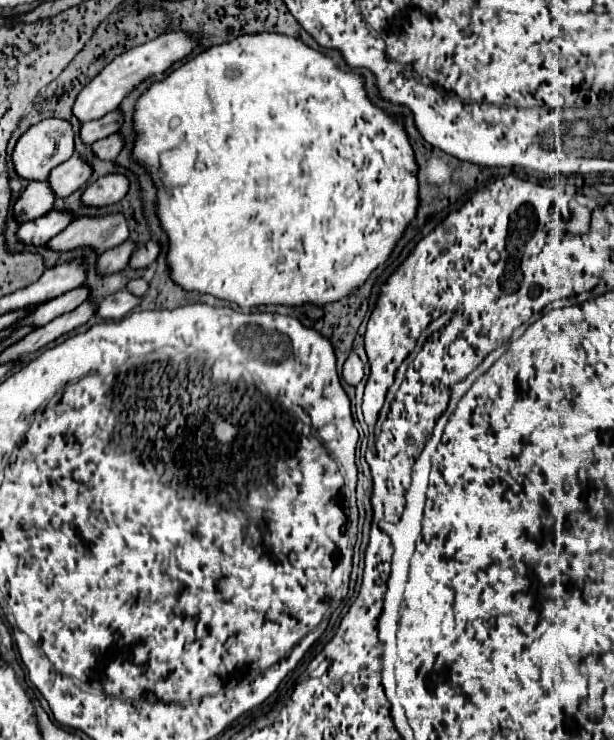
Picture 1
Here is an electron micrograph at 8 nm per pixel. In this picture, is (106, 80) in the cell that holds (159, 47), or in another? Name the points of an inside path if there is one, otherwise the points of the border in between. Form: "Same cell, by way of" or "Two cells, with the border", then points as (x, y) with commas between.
Same cell, by way of (138, 57), (131, 70)

